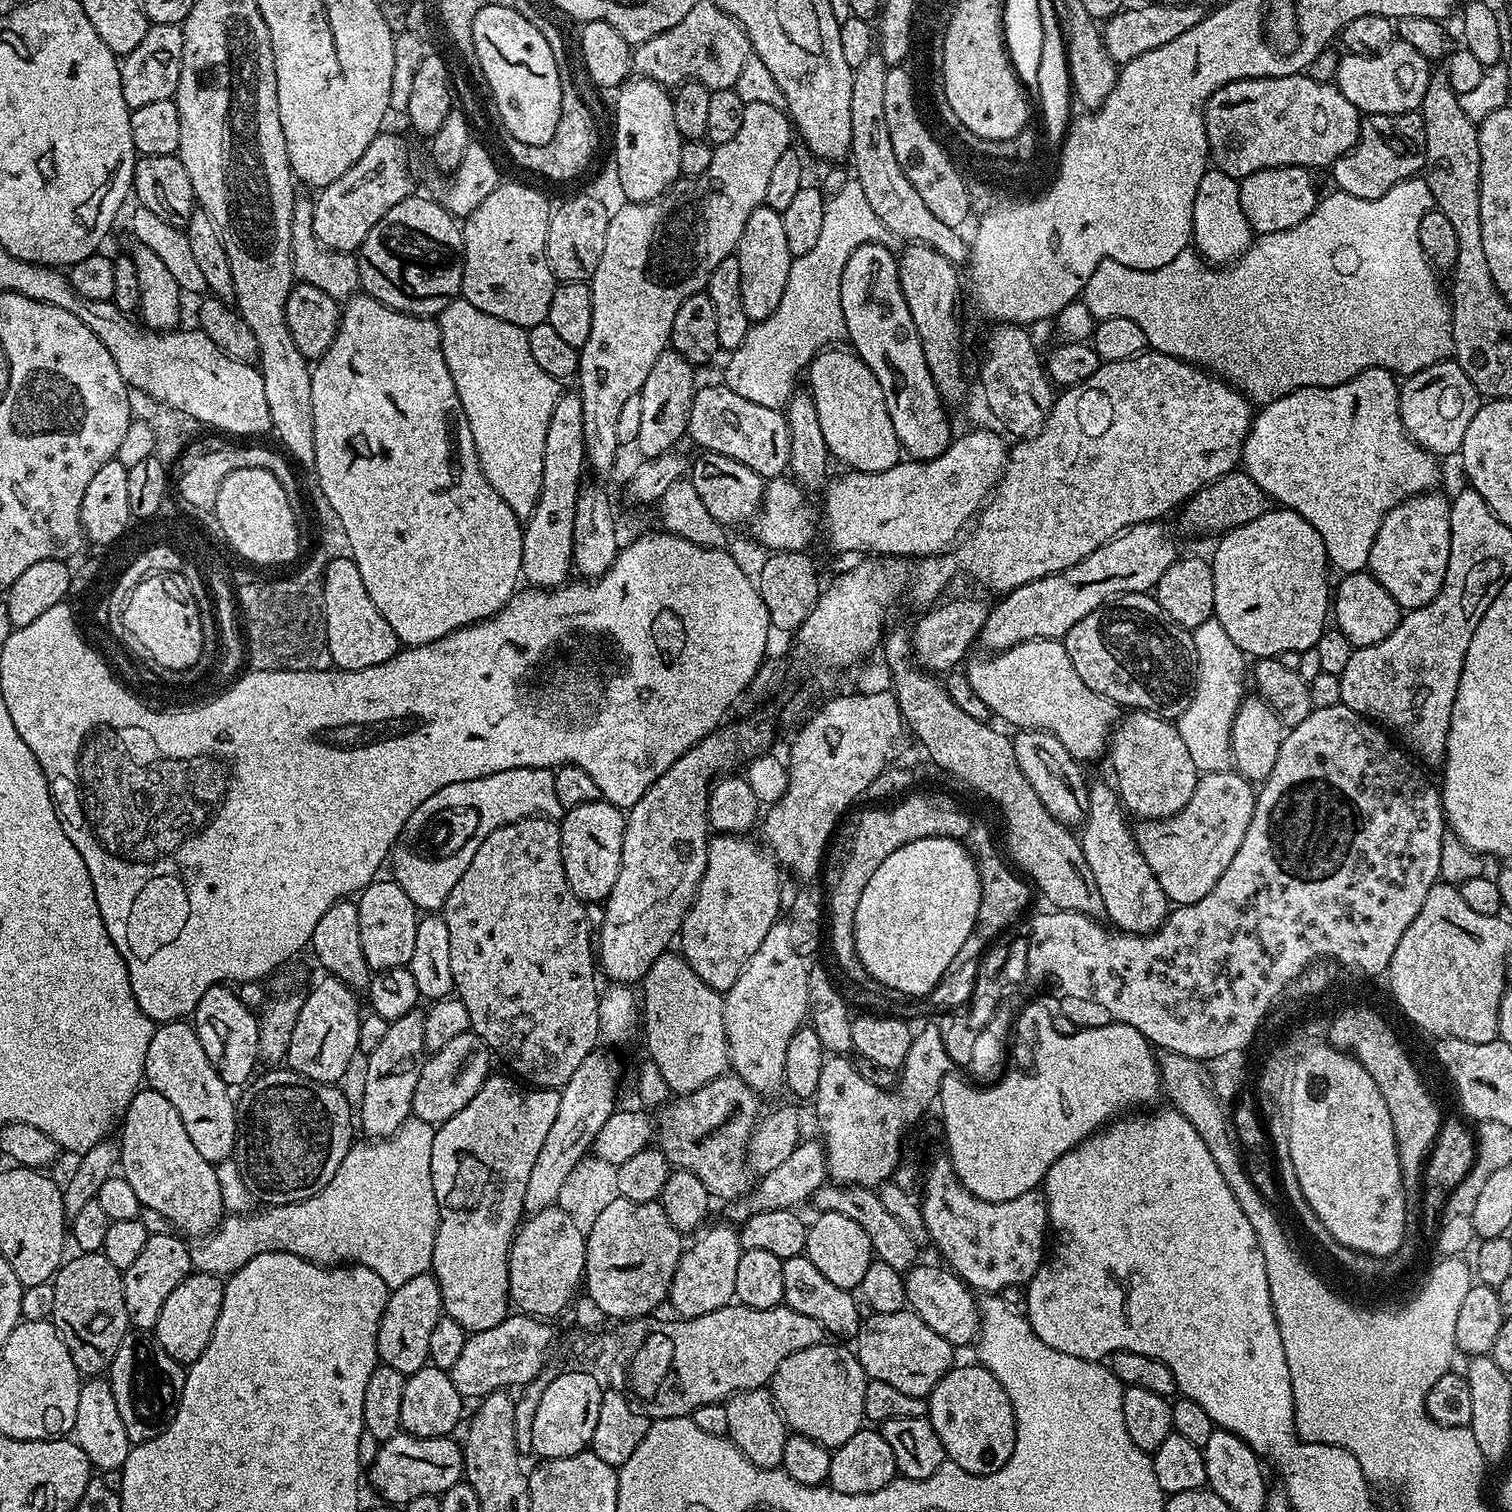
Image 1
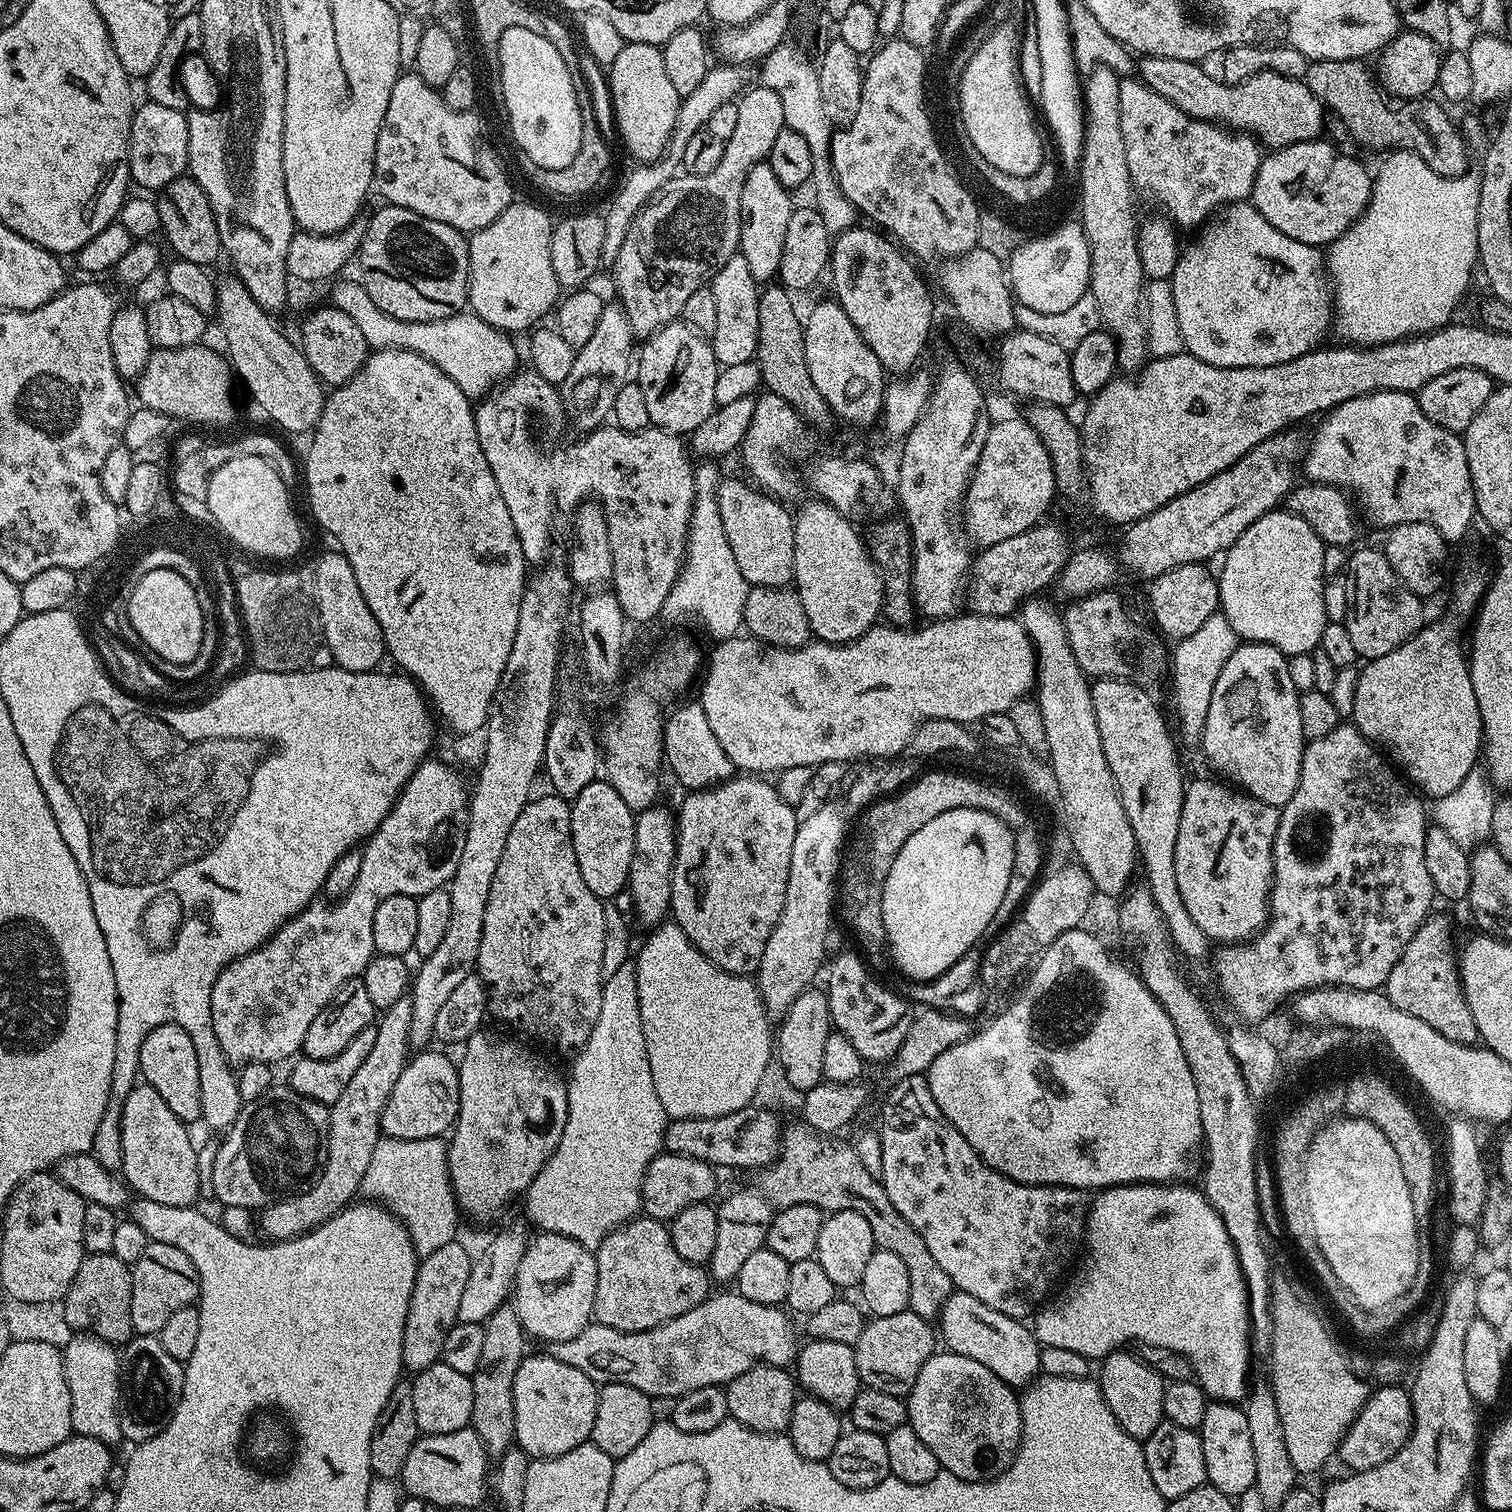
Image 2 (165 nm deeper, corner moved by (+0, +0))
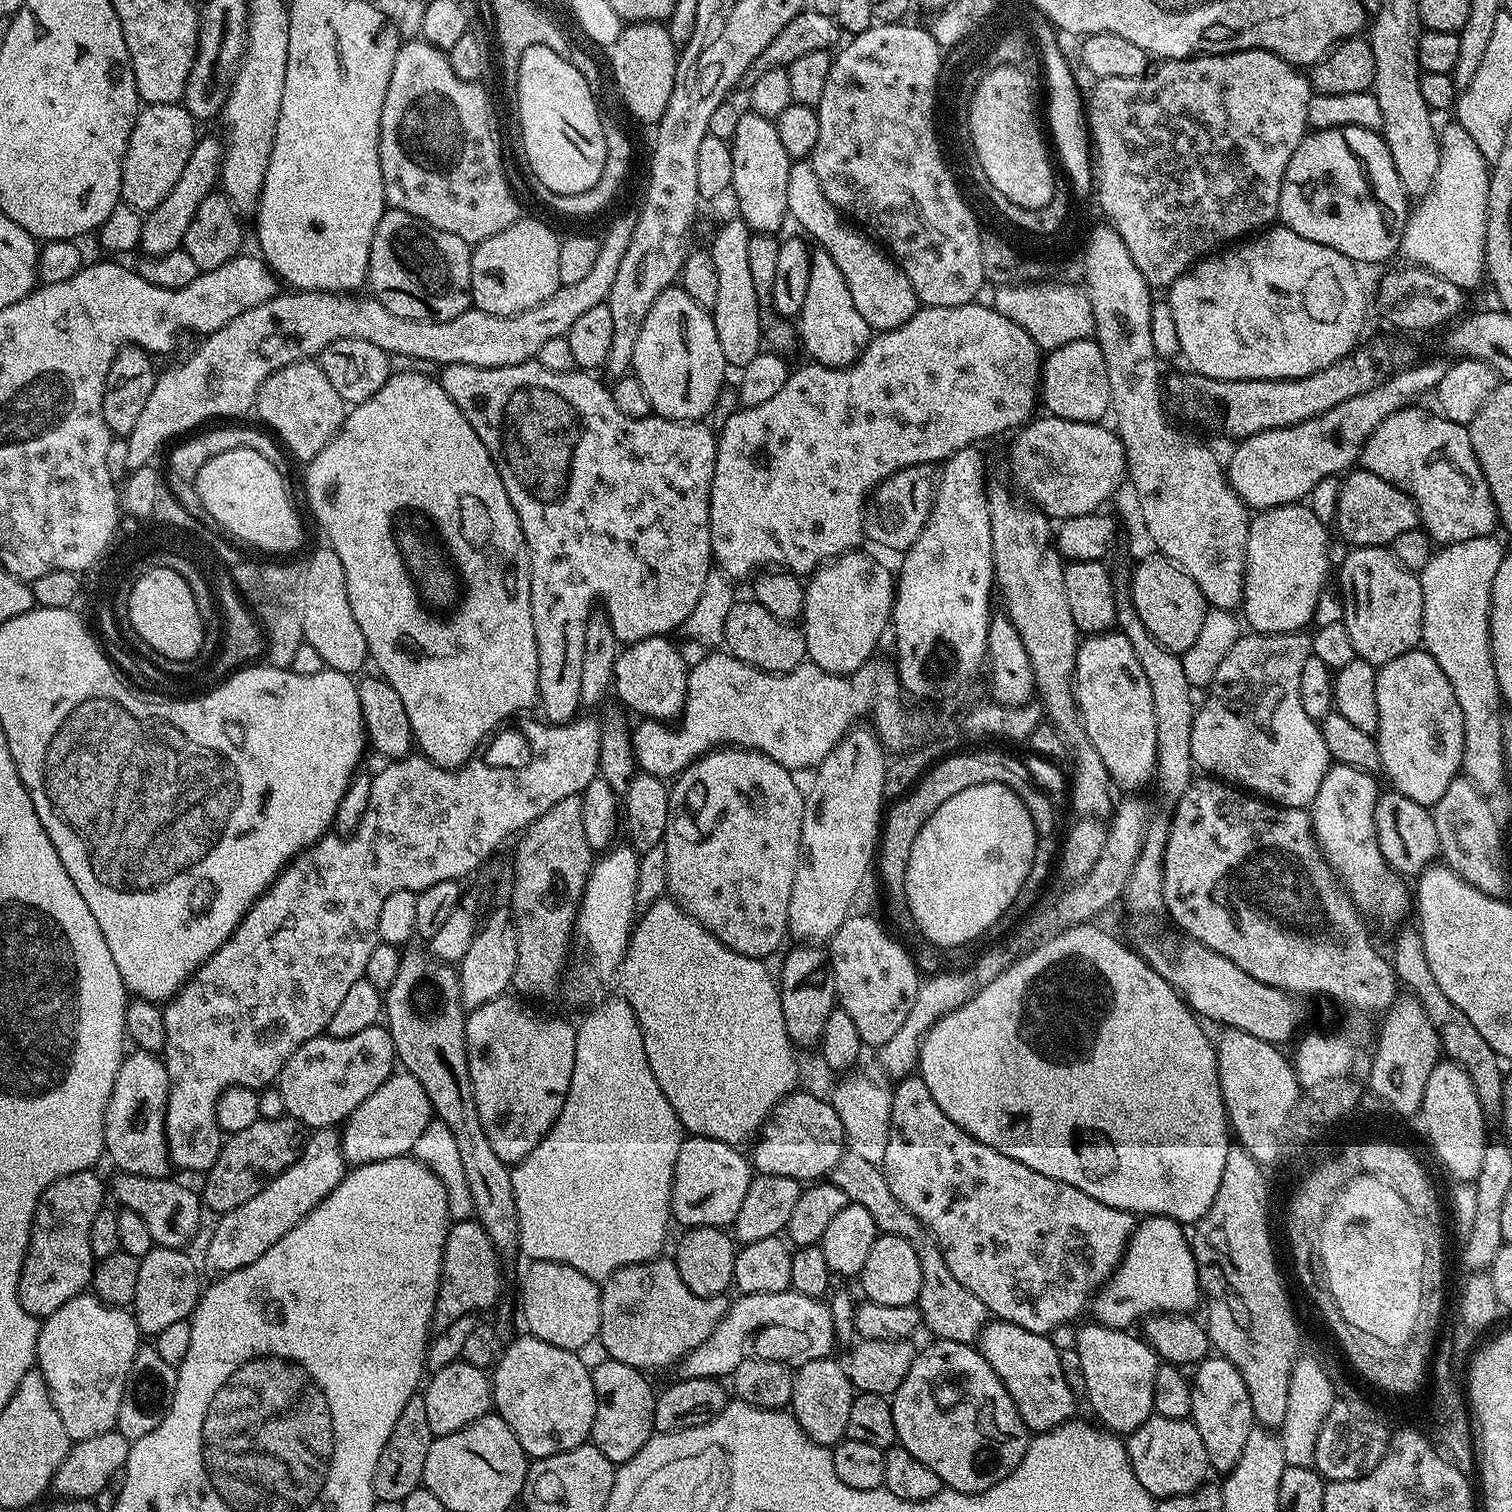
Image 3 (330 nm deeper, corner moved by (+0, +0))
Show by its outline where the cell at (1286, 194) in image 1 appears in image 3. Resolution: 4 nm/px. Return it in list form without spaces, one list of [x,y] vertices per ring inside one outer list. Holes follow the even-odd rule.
[[[1346,125],[1344,128],[1309,131],[1305,135],[1303,142],[1298,146],[1298,150],[1294,150],[1294,155],[1290,157],[1290,166],[1286,166],[1286,174],[1282,178],[1278,220],[1283,227],[1294,230],[1294,234],[1302,234],[1302,238],[1310,238],[1310,242],[1318,242],[1322,246],[1330,246],[1334,250],[1338,250],[1338,254],[1342,254],[1348,260],[1363,266],[1363,264],[1380,264],[1383,260],[1388,260],[1392,255],[1397,255],[1400,252],[1400,239],[1404,237],[1404,227],[1408,221],[1409,211],[1409,197],[1406,195],[1402,182],[1398,178],[1398,170],[1394,170],[1394,158],[1390,158],[1390,150],[1386,146],[1383,135],[1374,129]]]

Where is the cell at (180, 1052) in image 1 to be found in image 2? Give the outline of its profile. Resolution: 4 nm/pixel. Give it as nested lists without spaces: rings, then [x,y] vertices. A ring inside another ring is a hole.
[[[180,1024],[154,1026],[154,1030],[146,1034],[146,1042],[142,1042],[140,1051],[140,1076],[143,1083],[158,1090],[158,1094],[162,1094],[166,1106],[174,1110],[179,1120],[191,1122],[191,1120],[201,1119],[202,1094],[200,1093],[198,1054],[192,1035],[182,1030]]]

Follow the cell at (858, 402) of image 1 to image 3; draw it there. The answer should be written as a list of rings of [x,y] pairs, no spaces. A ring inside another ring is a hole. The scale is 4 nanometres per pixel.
[[[813,251],[808,269],[810,287],[806,290],[806,302],[802,302],[798,317],[799,343],[812,355],[809,357],[815,363],[831,368],[846,368],[862,355],[864,347],[874,335],[873,329],[869,328],[866,318],[858,314],[842,272],[834,266],[834,260],[828,252]]]

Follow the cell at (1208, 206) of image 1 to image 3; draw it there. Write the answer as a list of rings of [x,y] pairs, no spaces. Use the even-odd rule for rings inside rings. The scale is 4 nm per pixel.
[[[1269,226],[1235,246],[1209,254],[1204,259],[1197,260],[1166,290],[1166,303],[1170,306],[1170,314],[1174,314],[1174,326],[1178,326],[1180,356],[1192,367],[1189,369],[1195,375],[1211,380],[1297,380],[1318,370],[1326,370],[1326,366],[1349,355],[1361,343],[1360,331],[1364,328],[1364,315],[1368,312],[1368,304],[1370,308],[1370,300],[1369,297],[1368,300],[1364,297],[1364,284],[1356,271],[1357,265],[1338,254],[1338,250],[1310,242],[1310,238],[1302,238],[1302,234],[1294,234],[1294,230],[1283,226]]]

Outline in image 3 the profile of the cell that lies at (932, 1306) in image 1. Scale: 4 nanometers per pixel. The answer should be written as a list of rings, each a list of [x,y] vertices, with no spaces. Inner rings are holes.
[[[993,1319],[980,1332],[978,1347],[986,1362],[990,1362],[994,1374],[998,1374],[1002,1386],[1006,1386],[1029,1433],[1049,1432],[1077,1415],[1076,1396],[1060,1361],[1061,1349],[1054,1347],[1048,1336],[1022,1330],[1022,1326],[1005,1320]]]

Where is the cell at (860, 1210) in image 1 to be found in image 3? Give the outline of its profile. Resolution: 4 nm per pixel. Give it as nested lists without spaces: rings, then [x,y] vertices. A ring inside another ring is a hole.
[[[848,1150],[831,1172],[830,1180],[846,1193],[849,1202],[870,1210],[870,1218],[874,1218],[881,1233],[906,1238],[906,1242],[914,1246],[914,1254],[918,1254],[918,1266],[922,1266],[922,1290],[918,1307],[923,1327],[928,1327],[937,1340],[972,1344],[979,1337],[984,1325],[989,1323],[988,1308],[982,1306],[981,1300],[974,1298],[974,1294],[970,1294],[970,1290],[966,1290],[966,1286],[962,1286],[962,1282],[958,1282],[954,1274],[950,1274],[950,1266],[946,1266],[946,1258],[934,1234],[922,1221],[914,1218],[914,1214],[910,1214],[910,1210],[906,1210],[906,1206],[902,1206],[898,1198],[894,1198],[881,1165],[866,1162],[866,1158],[858,1158],[858,1154]]]

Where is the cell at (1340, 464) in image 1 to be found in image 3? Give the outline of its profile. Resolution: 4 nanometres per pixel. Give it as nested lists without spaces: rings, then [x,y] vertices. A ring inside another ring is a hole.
[[[1420,406],[1391,412],[1364,443],[1362,466],[1367,472],[1378,474],[1378,478],[1390,482],[1390,486],[1402,490],[1416,503],[1423,531],[1427,532],[1437,545],[1492,536],[1495,528],[1498,528],[1494,498],[1474,454],[1468,429],[1463,424],[1450,422],[1446,417],[1432,412],[1423,412]]]

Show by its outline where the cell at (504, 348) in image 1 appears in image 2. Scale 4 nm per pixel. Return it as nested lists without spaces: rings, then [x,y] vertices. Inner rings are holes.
[[[340,278],[331,285],[331,307],[342,310],[362,330],[372,350],[407,350],[426,357],[434,366],[438,366],[466,394],[468,399],[476,402],[488,395],[494,382],[503,382],[517,371],[516,348],[512,345],[513,337],[499,328],[490,326],[482,317],[471,311],[455,312],[450,318],[431,320],[430,322],[410,322],[399,320],[386,310],[378,310],[366,294],[363,283]]]

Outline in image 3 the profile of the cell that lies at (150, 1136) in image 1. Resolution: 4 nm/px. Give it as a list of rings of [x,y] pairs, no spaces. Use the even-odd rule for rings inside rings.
[[[132,1050],[120,1064],[114,1090],[104,1111],[104,1151],[107,1159],[117,1164],[120,1172],[138,1174],[146,1178],[165,1178],[173,1171],[168,1157],[168,1138],[164,1119],[168,1105],[168,1065],[157,1053]]]

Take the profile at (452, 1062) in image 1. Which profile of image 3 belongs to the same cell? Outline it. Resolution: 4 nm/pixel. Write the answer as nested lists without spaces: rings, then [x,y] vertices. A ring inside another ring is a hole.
[[[403,1070],[393,1071],[392,1077],[362,1106],[352,1111],[342,1125],[340,1145],[344,1151],[345,1161],[349,1165],[359,1166],[370,1162],[382,1162],[386,1158],[407,1156],[413,1151],[422,1138],[422,1130],[434,1118],[430,1098],[426,1098],[426,1090],[422,1090],[422,1082]]]

